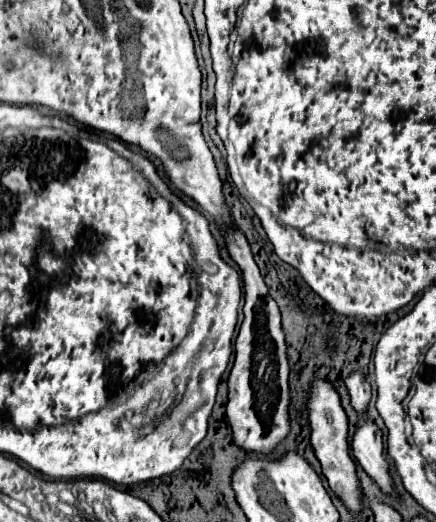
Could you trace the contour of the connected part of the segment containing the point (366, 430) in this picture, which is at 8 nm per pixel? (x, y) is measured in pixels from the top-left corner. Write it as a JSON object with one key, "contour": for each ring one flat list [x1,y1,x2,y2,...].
{"contour":[[370,418,358,420,352,440,352,450,358,464,374,478,380,490,394,494,392,478,388,474,388,464,382,454,382,430,378,430,378,426]]}

